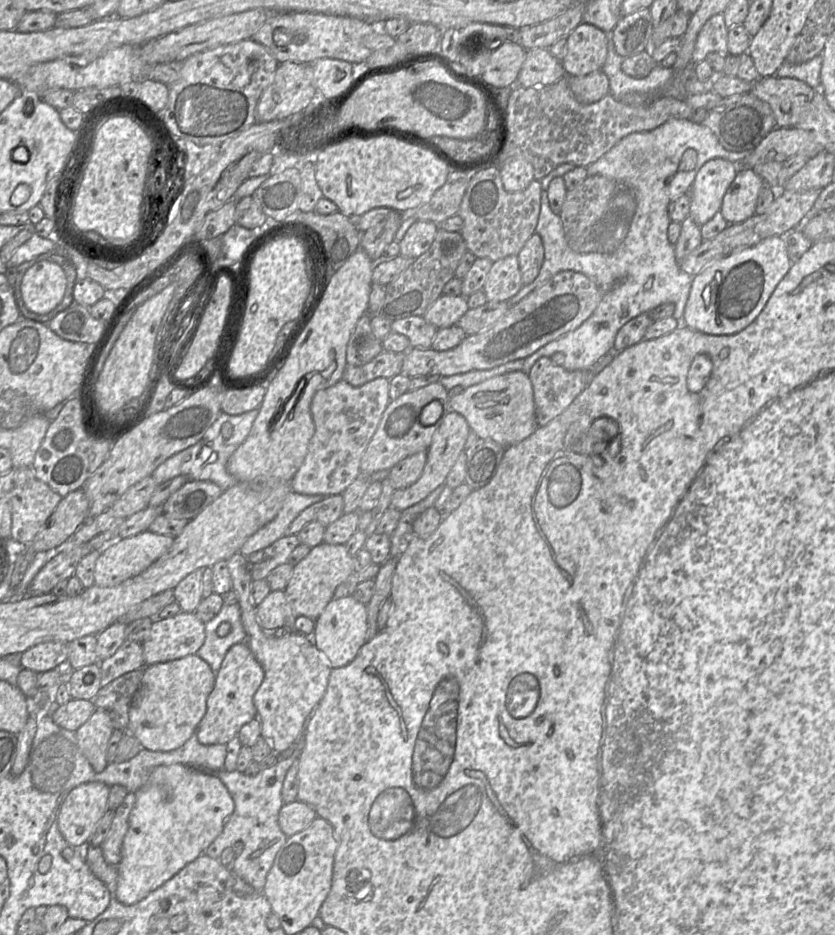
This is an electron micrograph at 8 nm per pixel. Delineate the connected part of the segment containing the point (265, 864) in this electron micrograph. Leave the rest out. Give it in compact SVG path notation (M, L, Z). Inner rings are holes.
M298 752L289 758L279 758L275 765L255 776L246 776L237 770L221 770L216 773L234 801L234 810L224 824L222 832L209 845L205 854L219 860L224 849L236 842L242 842L243 849L236 856L232 871L259 892L263 891L266 876L275 856L288 838L279 827L278 814L284 804L281 796L283 781L297 756Z

